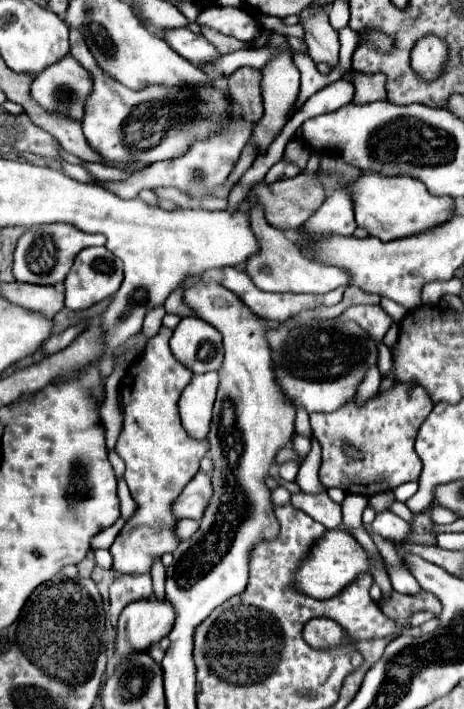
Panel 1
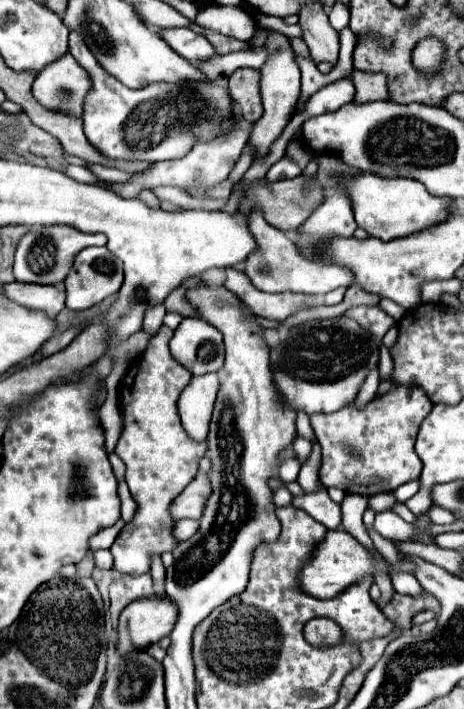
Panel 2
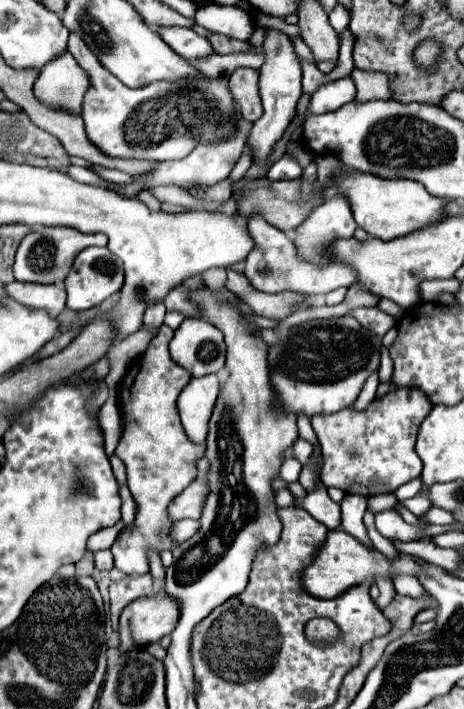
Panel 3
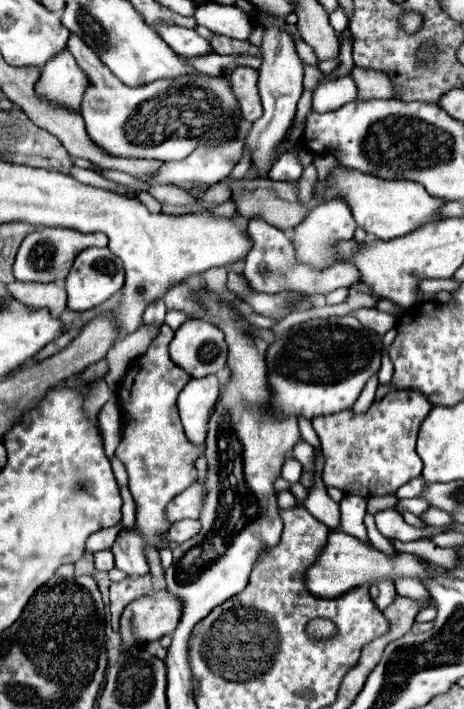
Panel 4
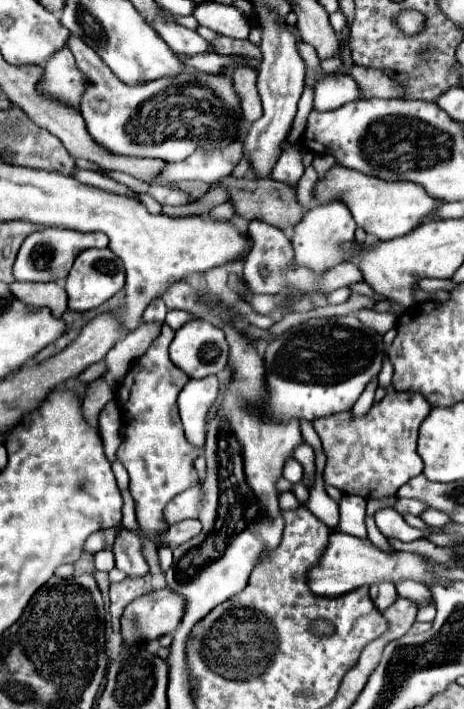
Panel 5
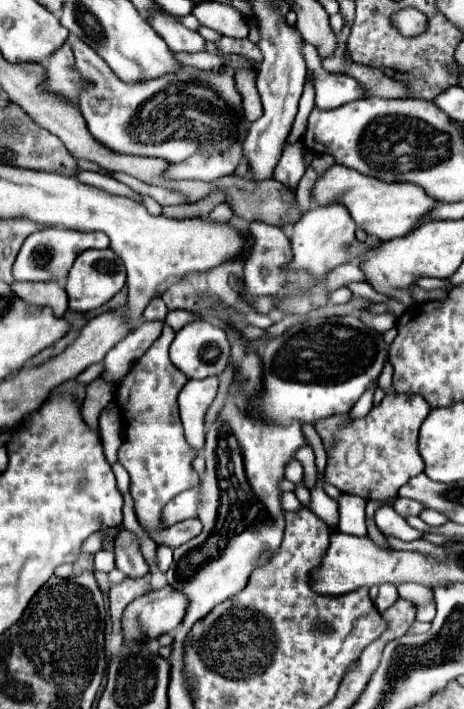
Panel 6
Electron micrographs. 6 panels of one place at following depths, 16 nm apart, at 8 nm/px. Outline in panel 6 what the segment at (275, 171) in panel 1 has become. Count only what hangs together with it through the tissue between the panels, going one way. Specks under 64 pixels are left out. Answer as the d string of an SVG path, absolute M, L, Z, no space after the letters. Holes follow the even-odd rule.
M302 142L286 144L286 146L284 146L282 160L280 160L280 164L276 166L276 176L274 176L274 180L278 180L278 182L282 182L284 186L296 190L298 180L300 180L300 178L304 176L304 172L306 172L304 154L306 154L306 148L304 148Z

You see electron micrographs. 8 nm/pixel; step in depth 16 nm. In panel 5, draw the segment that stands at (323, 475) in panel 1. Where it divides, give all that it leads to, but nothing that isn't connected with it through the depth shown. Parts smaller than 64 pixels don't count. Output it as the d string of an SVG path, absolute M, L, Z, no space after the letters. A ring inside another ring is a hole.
M388 392L382 402L362 416L354 418L350 412L326 416L314 422L326 452L323 480L345 494L362 498L396 496L398 488L412 476L422 474L422 458L416 450L418 428L430 412L430 404L412 392Z

